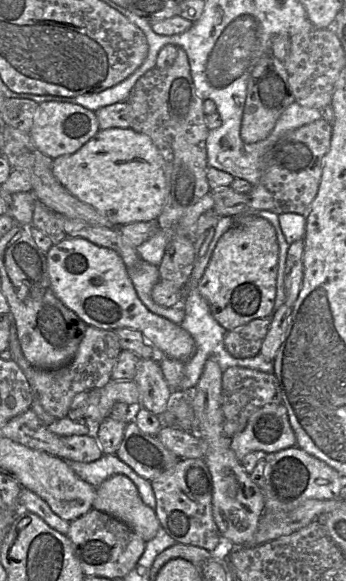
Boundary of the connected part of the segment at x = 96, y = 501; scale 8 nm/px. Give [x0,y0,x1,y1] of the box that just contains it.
[92,474,161,542]

